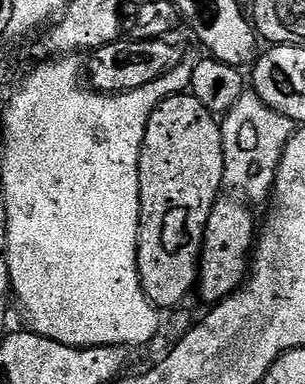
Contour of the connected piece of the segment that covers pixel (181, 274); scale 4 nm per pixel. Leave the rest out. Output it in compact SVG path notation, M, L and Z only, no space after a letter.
M189 92L181 94L173 94L171 98L166 98L152 112L152 116L148 120L148 128L144 132L144 140L142 141L142 151L140 152L140 164L138 165L140 172L140 224L138 225L138 275L142 281L142 290L146 294L146 299L156 307L159 311L170 312L175 308L181 307L182 302L189 296L190 290L195 289L198 281L198 260L202 257L202 241L206 235L206 225L208 224L208 216L212 212L212 208L220 201L220 195L224 190L224 148L222 147L222 127L219 119L215 115L208 112L208 108L204 108L204 104L200 104L200 100L196 100L194 95Z

